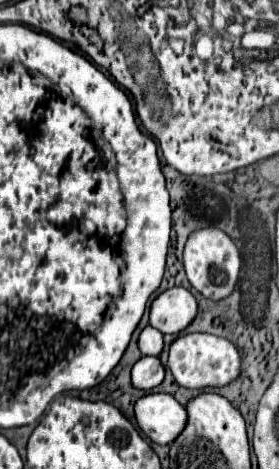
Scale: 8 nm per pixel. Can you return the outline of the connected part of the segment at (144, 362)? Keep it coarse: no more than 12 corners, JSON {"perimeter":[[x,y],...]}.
{"perimeter":[[142,356],[132,368],[132,384],[152,390],[164,382],[156,356]]}

